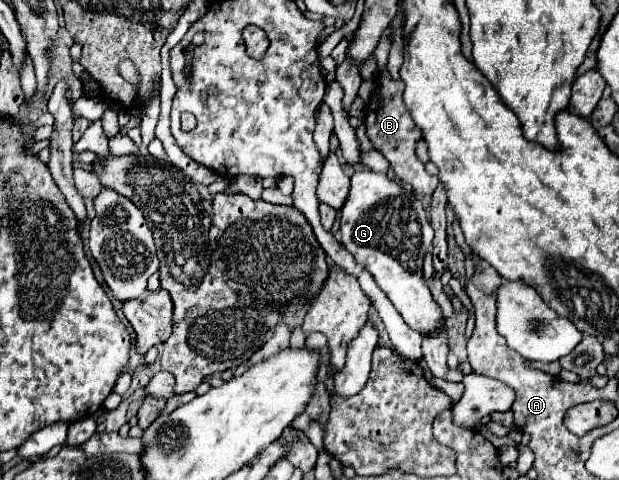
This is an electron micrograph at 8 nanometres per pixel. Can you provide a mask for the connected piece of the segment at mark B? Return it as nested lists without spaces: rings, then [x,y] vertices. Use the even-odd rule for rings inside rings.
[[[388,71],[380,75],[380,79],[376,81],[376,95],[372,95],[370,103],[366,105],[366,117],[364,117],[366,133],[368,133],[370,141],[374,143],[374,149],[380,151],[390,161],[390,167],[394,169],[396,177],[400,177],[402,181],[410,183],[412,189],[418,195],[430,197],[434,193],[434,189],[438,187],[438,177],[428,175],[424,165],[418,161],[418,157],[414,153],[414,145],[422,137],[422,133],[414,125],[408,109],[404,107],[402,91],[404,91],[404,83],[402,81],[392,81]]]

